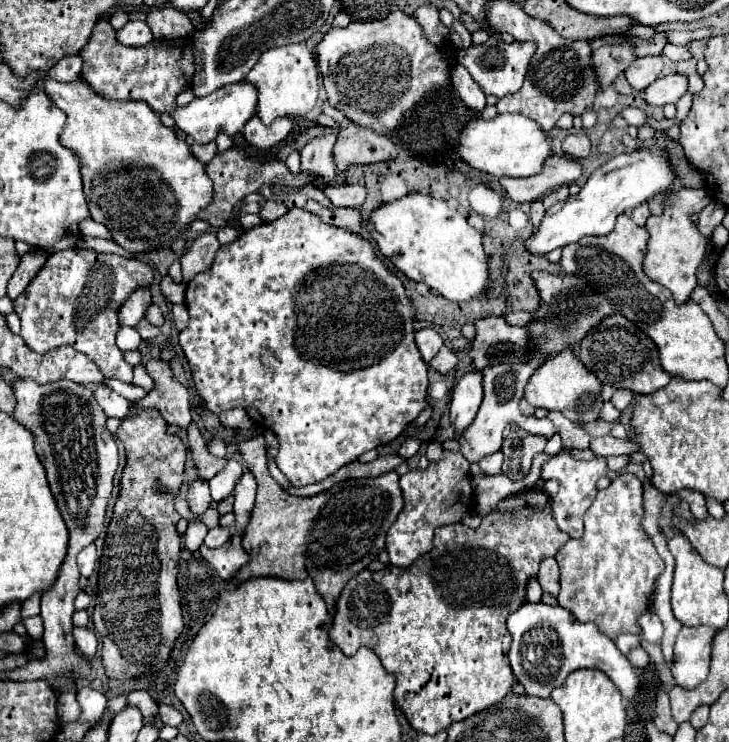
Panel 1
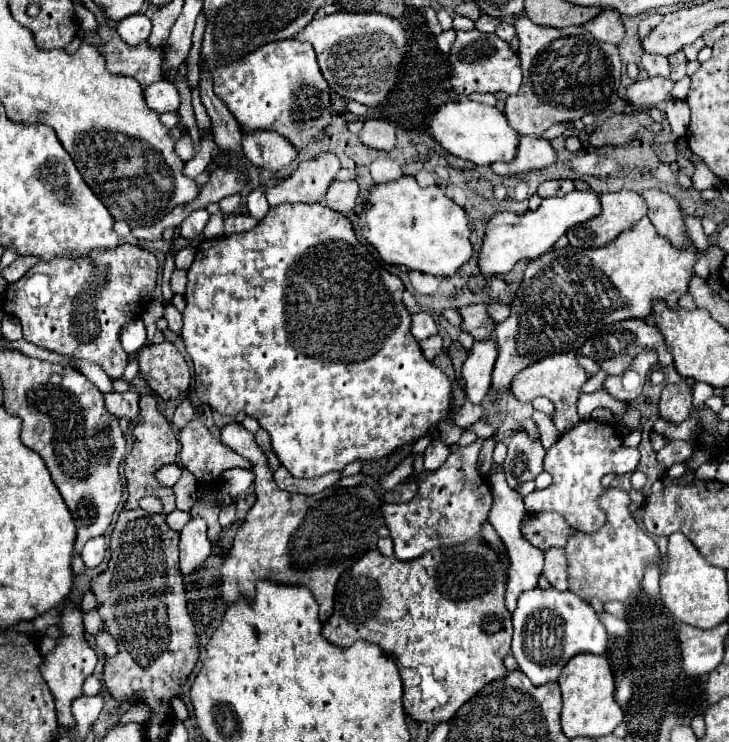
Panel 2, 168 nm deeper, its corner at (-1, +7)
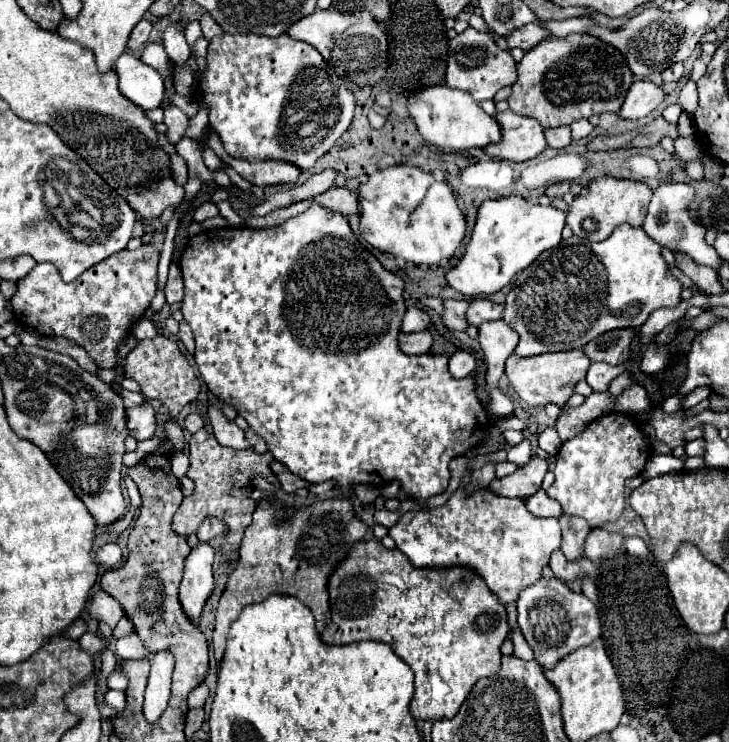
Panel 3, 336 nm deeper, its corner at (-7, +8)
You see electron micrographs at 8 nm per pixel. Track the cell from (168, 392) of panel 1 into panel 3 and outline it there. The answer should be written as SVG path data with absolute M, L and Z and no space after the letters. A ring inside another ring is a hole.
M200 430L192 434L188 442L188 450L190 450L190 468L186 476L194 482L194 492L184 498L178 512L174 514L172 530L196 532L206 518L218 518L226 526L226 538L220 544L220 552L224 556L232 556L238 552L244 530L248 528L250 516L256 508L256 502L250 500L250 494L254 490L252 480L254 476L268 478L272 474L272 470L268 468L268 460L272 460L272 456L270 452L256 454L252 448L246 450L224 448L208 430Z

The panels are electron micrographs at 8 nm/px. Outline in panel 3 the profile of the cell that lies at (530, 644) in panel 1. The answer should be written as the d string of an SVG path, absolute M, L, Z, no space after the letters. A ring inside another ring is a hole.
M540 578L536 584L524 588L516 602L518 608L518 624L520 630L534 650L534 656L540 664L552 666L562 656L578 650L580 646L588 646L596 638L600 638L602 626L598 608L592 600L588 600L582 592L572 592L562 580L558 578Z

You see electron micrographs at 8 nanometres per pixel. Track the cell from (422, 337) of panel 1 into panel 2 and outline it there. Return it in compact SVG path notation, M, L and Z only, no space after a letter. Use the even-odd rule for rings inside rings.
M422 311L422 313L412 315L412 335L414 335L418 341L428 339L428 337L432 337L432 335L438 335L436 321L432 319L430 313Z

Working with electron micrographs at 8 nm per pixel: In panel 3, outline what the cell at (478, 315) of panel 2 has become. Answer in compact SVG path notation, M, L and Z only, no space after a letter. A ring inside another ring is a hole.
M444 300L444 312L442 312L444 326L450 330L464 330L468 326L464 320L468 304L470 300Z

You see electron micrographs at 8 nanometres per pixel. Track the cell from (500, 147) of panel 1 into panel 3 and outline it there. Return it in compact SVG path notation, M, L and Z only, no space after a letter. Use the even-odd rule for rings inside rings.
M426 86L412 92L408 98L408 114L418 126L422 138L440 150L466 150L484 148L490 142L500 140L500 126L494 116L488 116L464 90L454 90L450 86Z

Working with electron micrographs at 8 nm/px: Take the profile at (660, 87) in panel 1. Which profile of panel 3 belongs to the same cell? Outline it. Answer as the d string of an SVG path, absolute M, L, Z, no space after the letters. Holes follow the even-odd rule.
M638 80L628 90L628 96L620 108L620 116L626 120L640 120L648 116L664 100L664 90L648 80Z

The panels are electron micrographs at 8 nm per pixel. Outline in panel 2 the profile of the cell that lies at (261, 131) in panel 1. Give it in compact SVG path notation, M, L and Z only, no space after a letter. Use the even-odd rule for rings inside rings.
M252 131L244 135L244 153L246 159L270 171L280 171L296 157L294 145L276 131Z

